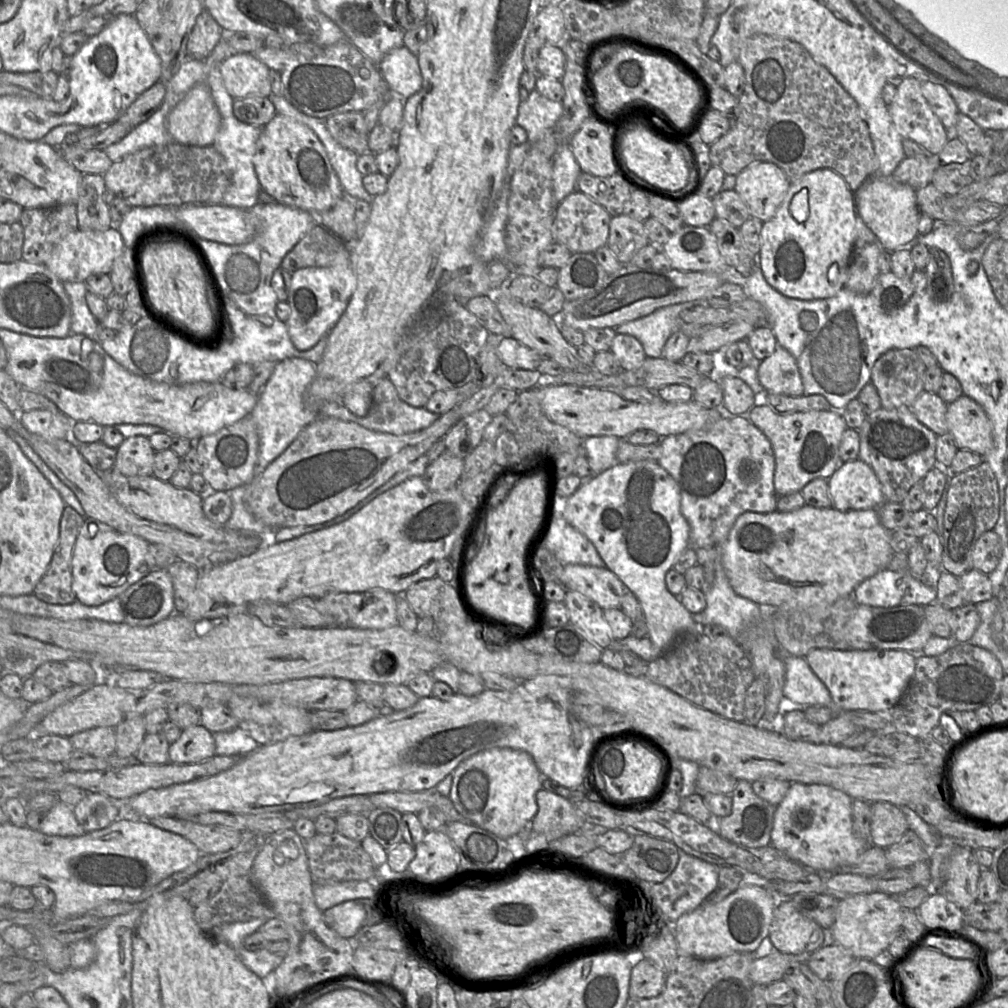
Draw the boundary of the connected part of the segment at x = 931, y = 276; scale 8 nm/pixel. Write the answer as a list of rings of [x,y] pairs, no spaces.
[[[929,248],[929,259],[925,268],[926,292],[935,302],[948,301],[954,292],[954,281],[950,259],[938,248]]]

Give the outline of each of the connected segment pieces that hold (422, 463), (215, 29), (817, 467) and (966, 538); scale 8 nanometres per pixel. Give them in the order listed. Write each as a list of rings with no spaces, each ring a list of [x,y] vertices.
[[[426,454],[420,456],[415,461],[411,462],[405,469],[399,471],[396,473],[391,479],[389,479],[386,483],[384,483],[382,486],[377,488],[374,492],[372,492],[370,495],[368,495],[365,499],[363,499],[361,502],[359,502],[356,506],[345,512],[344,514],[327,521],[325,523],[321,524],[315,524],[315,525],[309,525],[309,526],[301,526],[302,532],[309,533],[312,531],[319,531],[325,528],[329,528],[331,526],[337,525],[341,522],[344,522],[351,518],[353,515],[355,515],[357,512],[359,512],[361,509],[363,509],[365,506],[367,506],[370,502],[372,502],[374,499],[385,493],[386,491],[390,490],[391,488],[397,486],[398,484],[402,483],[403,481],[412,478],[412,477],[423,477],[426,468],[429,465],[429,460]]]
[[[207,11],[197,17],[187,43],[188,59],[204,60],[223,38],[224,30]]]
[[[769,405],[753,406],[749,421],[769,440],[775,457],[774,489],[778,496],[801,490],[814,479],[829,479],[840,465],[839,445],[846,423],[834,410],[780,414]]]
[[[986,461],[959,474],[949,474],[949,487],[943,516],[941,571],[956,577],[972,567],[972,551],[978,538],[993,530],[999,517],[999,493],[995,475]]]

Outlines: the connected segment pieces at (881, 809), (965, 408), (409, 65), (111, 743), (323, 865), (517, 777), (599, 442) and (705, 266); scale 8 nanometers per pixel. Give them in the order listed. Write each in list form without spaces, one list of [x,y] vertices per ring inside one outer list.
[[[878,801],[870,804],[872,806],[870,843],[883,849],[888,848],[909,830],[906,818],[898,806],[889,802]]]
[[[962,395],[947,404],[946,421],[958,449],[984,456],[993,448],[991,421],[972,398]]]
[[[406,47],[387,53],[377,66],[390,91],[406,100],[422,87],[418,57]]]
[[[97,727],[78,732],[69,737],[74,750],[95,757],[108,757],[115,752],[115,728]]]
[[[338,832],[330,835],[315,834],[304,840],[309,869],[316,882],[342,882],[350,880],[368,880],[377,876],[377,868],[362,843],[349,839]]]
[[[511,748],[483,750],[462,761],[452,776],[448,797],[463,821],[505,840],[531,825],[538,809],[536,793],[542,788],[544,775],[529,753]]]
[[[595,436],[583,440],[584,454],[588,459],[592,477],[612,467],[620,439],[613,436]]]
[[[683,225],[670,234],[661,250],[668,257],[672,269],[716,274],[730,269],[708,227]]]

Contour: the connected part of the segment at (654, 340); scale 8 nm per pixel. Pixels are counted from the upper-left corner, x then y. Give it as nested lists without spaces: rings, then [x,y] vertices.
[[[684,302],[657,309],[643,318],[624,323],[615,328],[617,334],[632,335],[637,338],[646,357],[660,358],[664,345],[671,334],[679,329],[680,313],[702,302]]]

